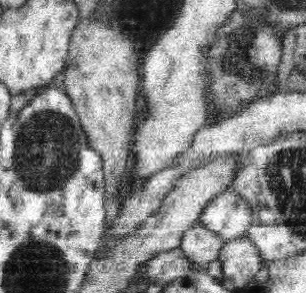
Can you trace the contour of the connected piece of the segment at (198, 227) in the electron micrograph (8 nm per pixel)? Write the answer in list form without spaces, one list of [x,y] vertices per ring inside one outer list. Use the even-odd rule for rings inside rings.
[[[196,222],[183,234],[179,247],[184,257],[192,261],[194,270],[200,270],[206,269],[209,262],[219,258],[224,244],[225,242],[216,233]]]

